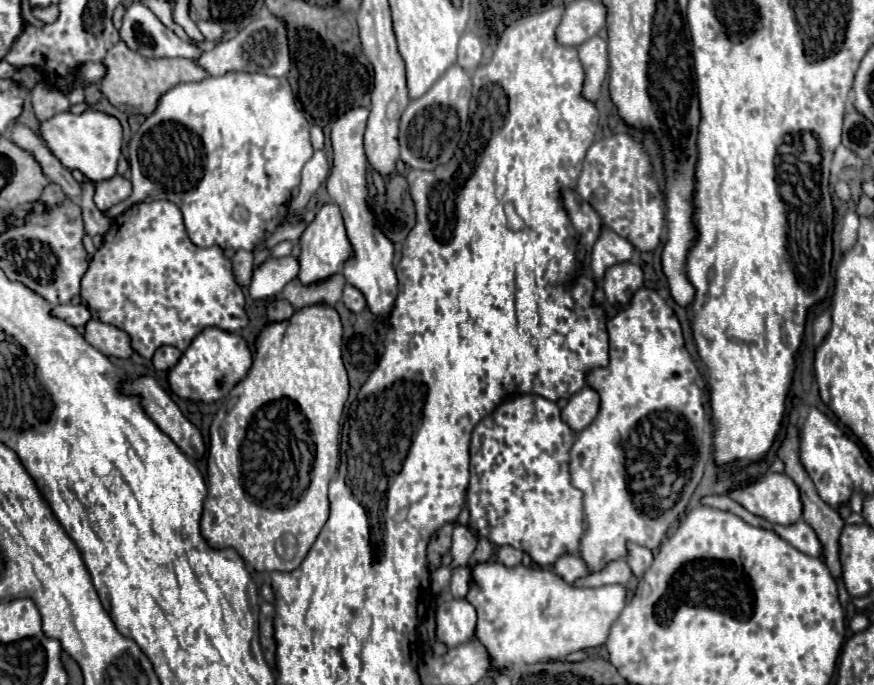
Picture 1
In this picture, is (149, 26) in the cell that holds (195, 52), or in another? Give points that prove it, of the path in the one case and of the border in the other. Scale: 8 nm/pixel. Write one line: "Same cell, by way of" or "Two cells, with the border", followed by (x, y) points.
Same cell, by way of (173, 48)

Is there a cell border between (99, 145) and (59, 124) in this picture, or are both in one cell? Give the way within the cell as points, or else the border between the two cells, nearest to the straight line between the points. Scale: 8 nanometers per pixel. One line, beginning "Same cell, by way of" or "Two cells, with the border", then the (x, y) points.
Same cell, by way of (80, 133)

